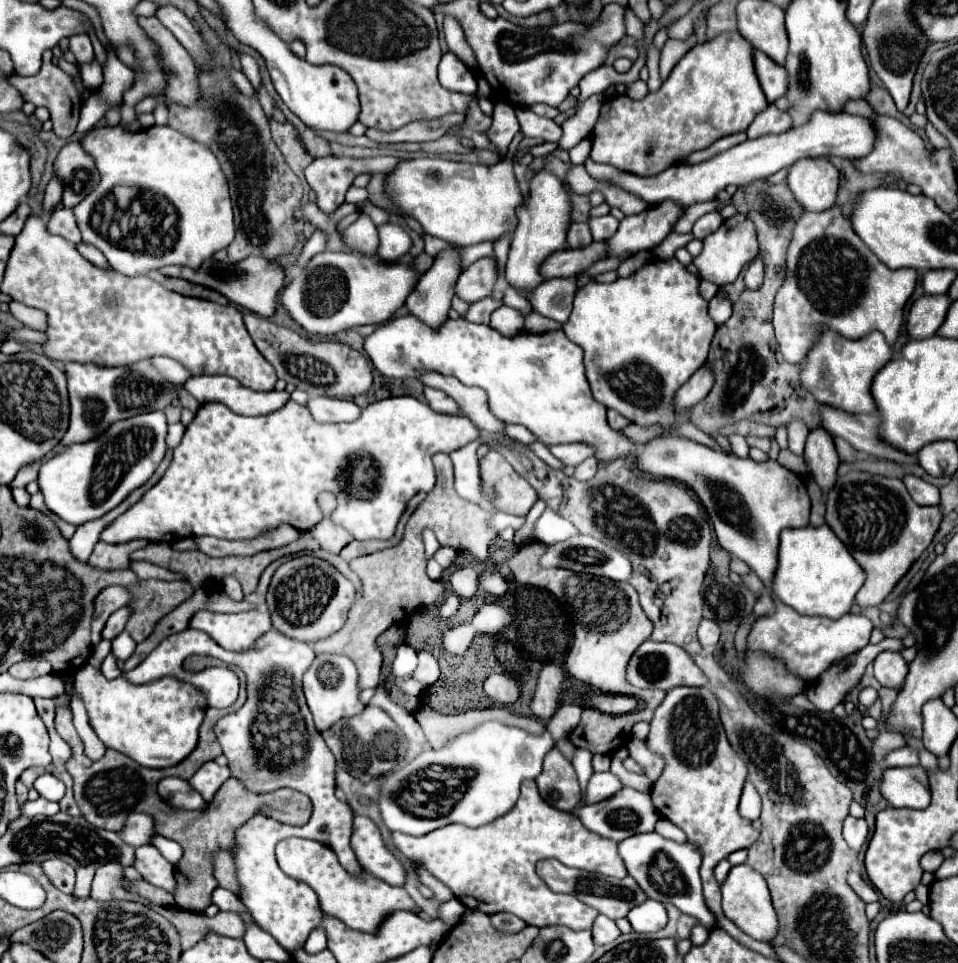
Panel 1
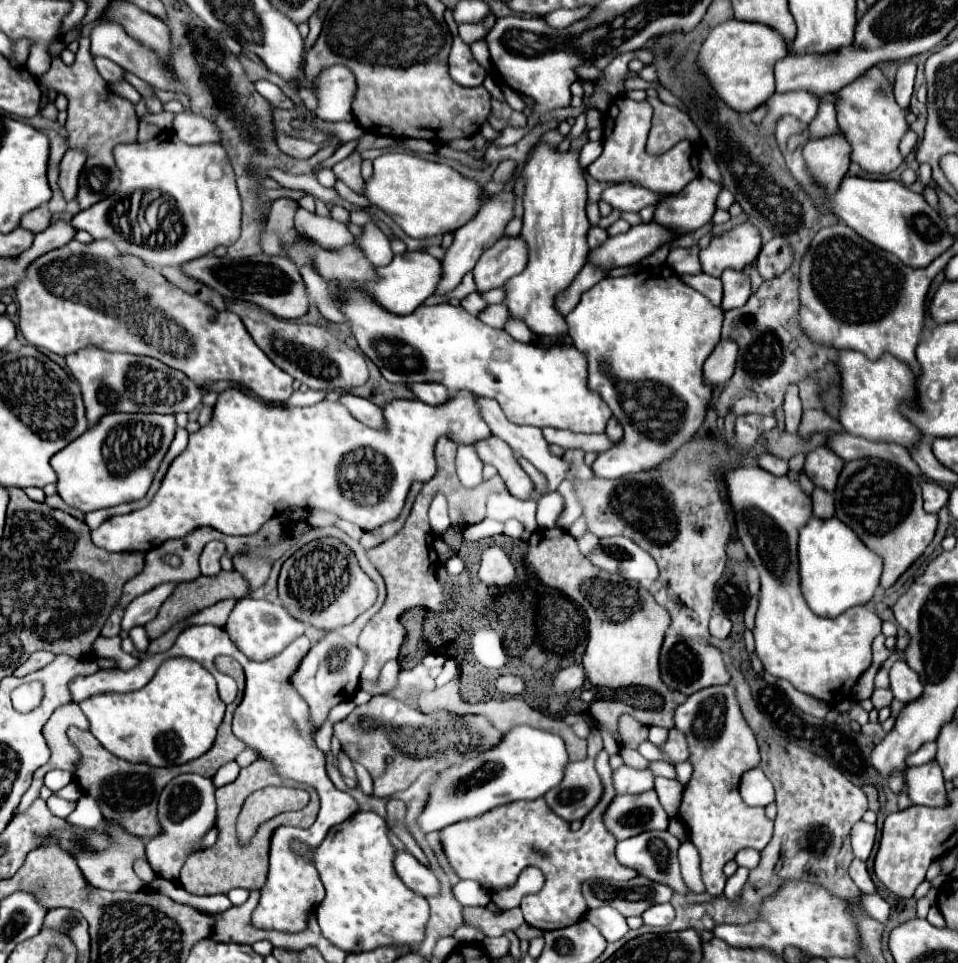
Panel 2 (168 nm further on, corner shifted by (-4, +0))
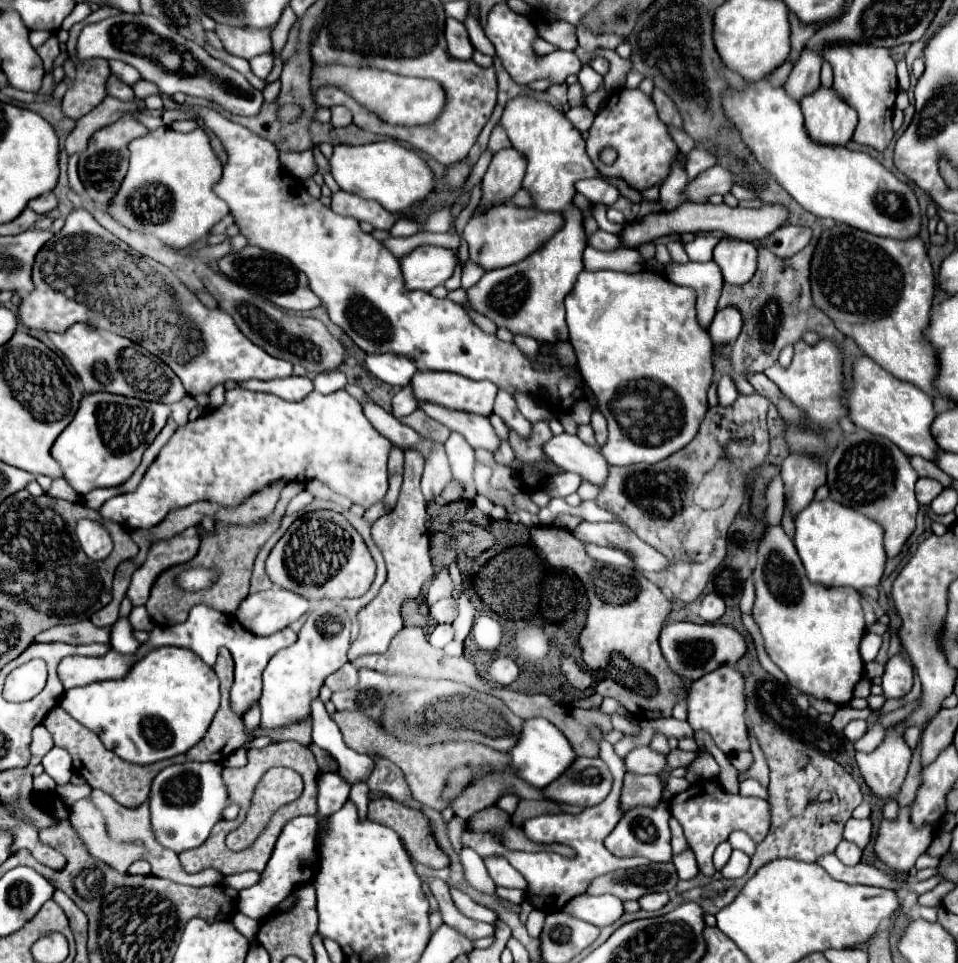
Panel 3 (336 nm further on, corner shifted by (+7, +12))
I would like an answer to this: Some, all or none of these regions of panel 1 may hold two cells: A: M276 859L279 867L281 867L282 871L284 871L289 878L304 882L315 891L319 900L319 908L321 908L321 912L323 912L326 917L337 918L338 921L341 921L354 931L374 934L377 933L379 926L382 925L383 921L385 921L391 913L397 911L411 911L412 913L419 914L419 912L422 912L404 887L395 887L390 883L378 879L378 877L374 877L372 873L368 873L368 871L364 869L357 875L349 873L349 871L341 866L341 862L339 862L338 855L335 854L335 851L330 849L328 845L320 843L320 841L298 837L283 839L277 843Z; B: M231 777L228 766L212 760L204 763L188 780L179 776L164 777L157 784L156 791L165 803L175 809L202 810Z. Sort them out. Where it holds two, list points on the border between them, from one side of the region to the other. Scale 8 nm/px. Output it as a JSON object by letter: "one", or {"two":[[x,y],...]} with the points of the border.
{"A":"one","B":{"two":[[188,779],[189,783],[206,801]]}}

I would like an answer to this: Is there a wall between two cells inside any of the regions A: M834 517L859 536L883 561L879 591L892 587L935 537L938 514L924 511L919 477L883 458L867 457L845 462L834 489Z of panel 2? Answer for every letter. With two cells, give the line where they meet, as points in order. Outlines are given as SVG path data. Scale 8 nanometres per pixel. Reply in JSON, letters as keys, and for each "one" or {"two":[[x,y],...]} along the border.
{"A":"one"}

